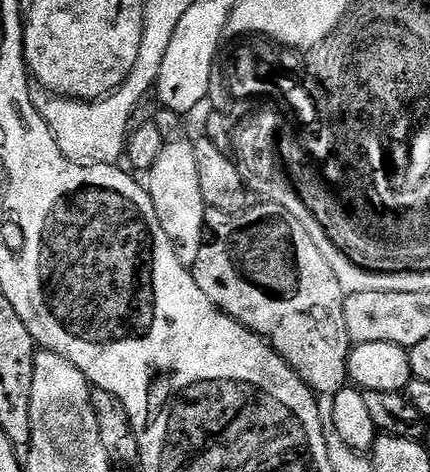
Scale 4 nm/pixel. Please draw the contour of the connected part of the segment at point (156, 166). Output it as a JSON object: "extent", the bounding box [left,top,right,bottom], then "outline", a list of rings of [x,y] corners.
{"extent":[145,137,207,268],"outline":[[[183,137],[164,142],[161,155],[146,172],[145,186],[151,195],[153,209],[157,209],[157,221],[161,221],[161,229],[175,244],[177,257],[187,266],[194,268],[197,253],[205,242],[205,213],[207,202],[201,197],[201,180],[197,178],[197,157],[194,142],[186,143]]]}

